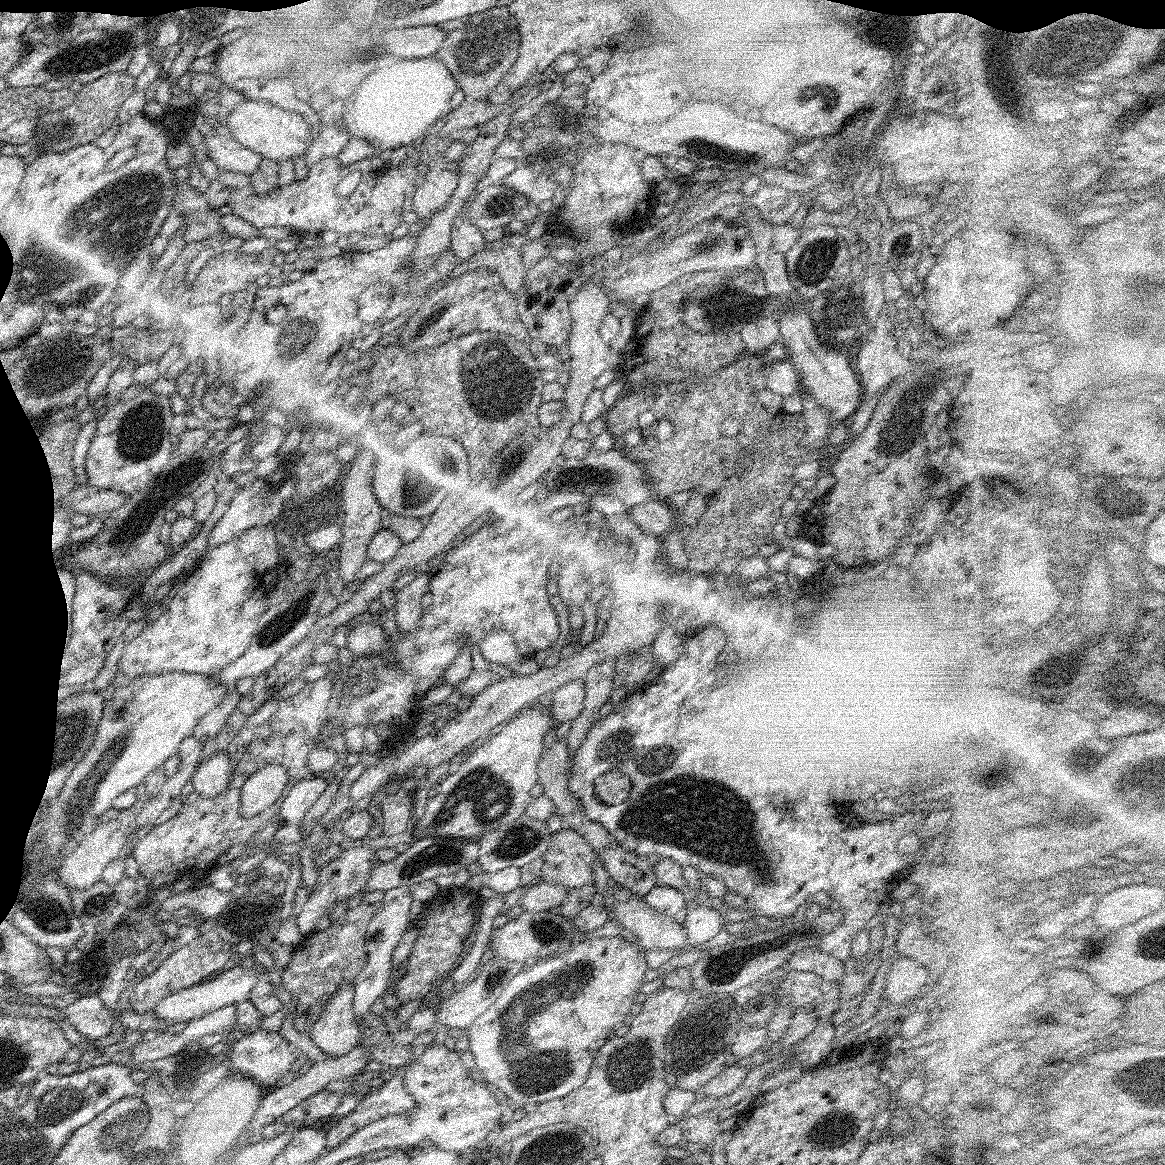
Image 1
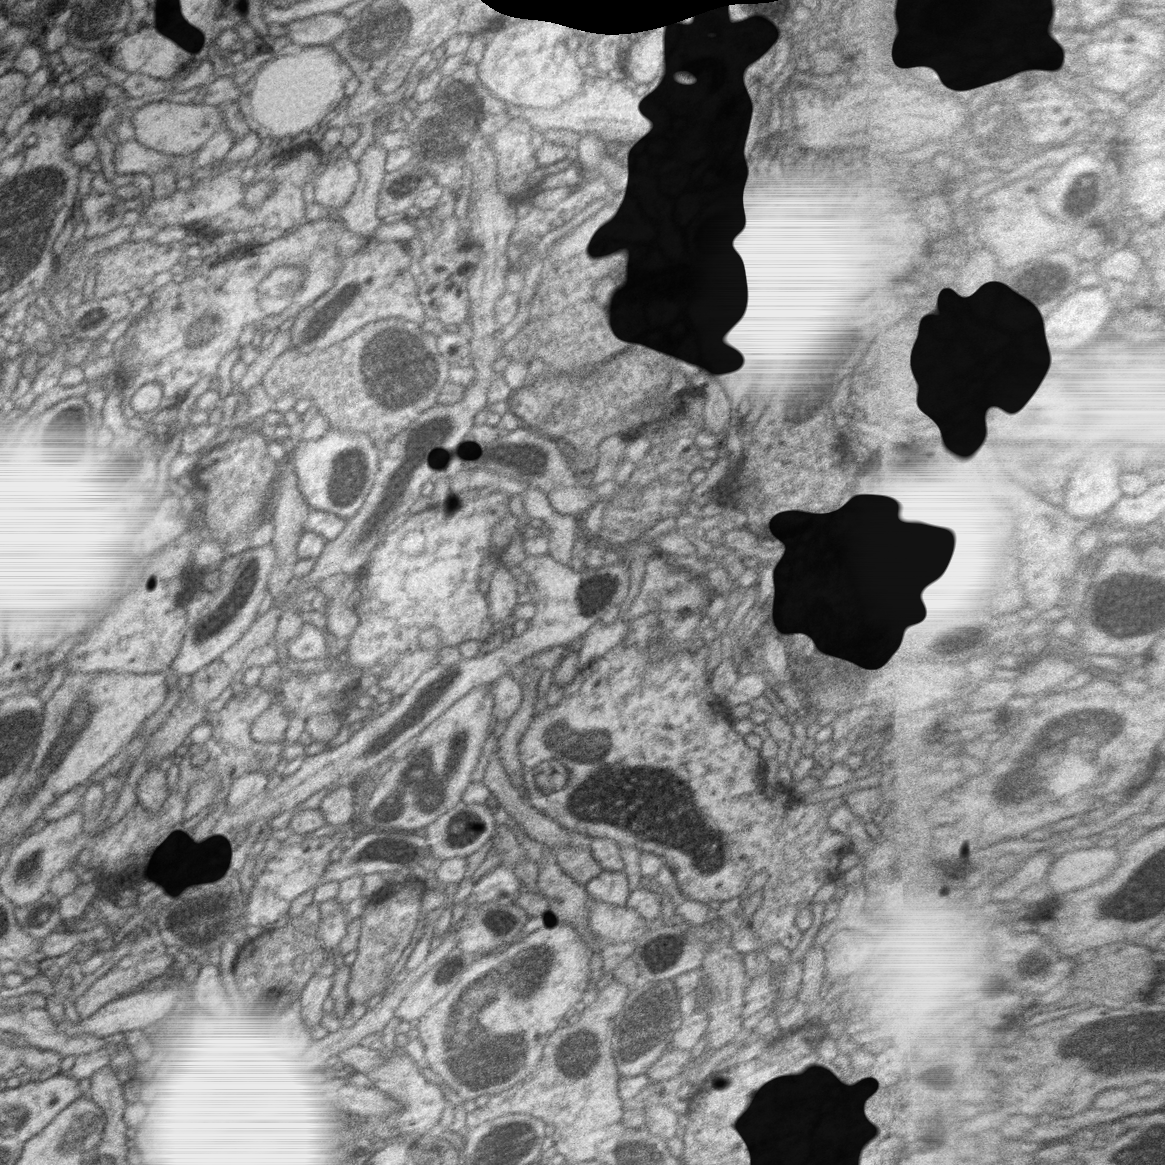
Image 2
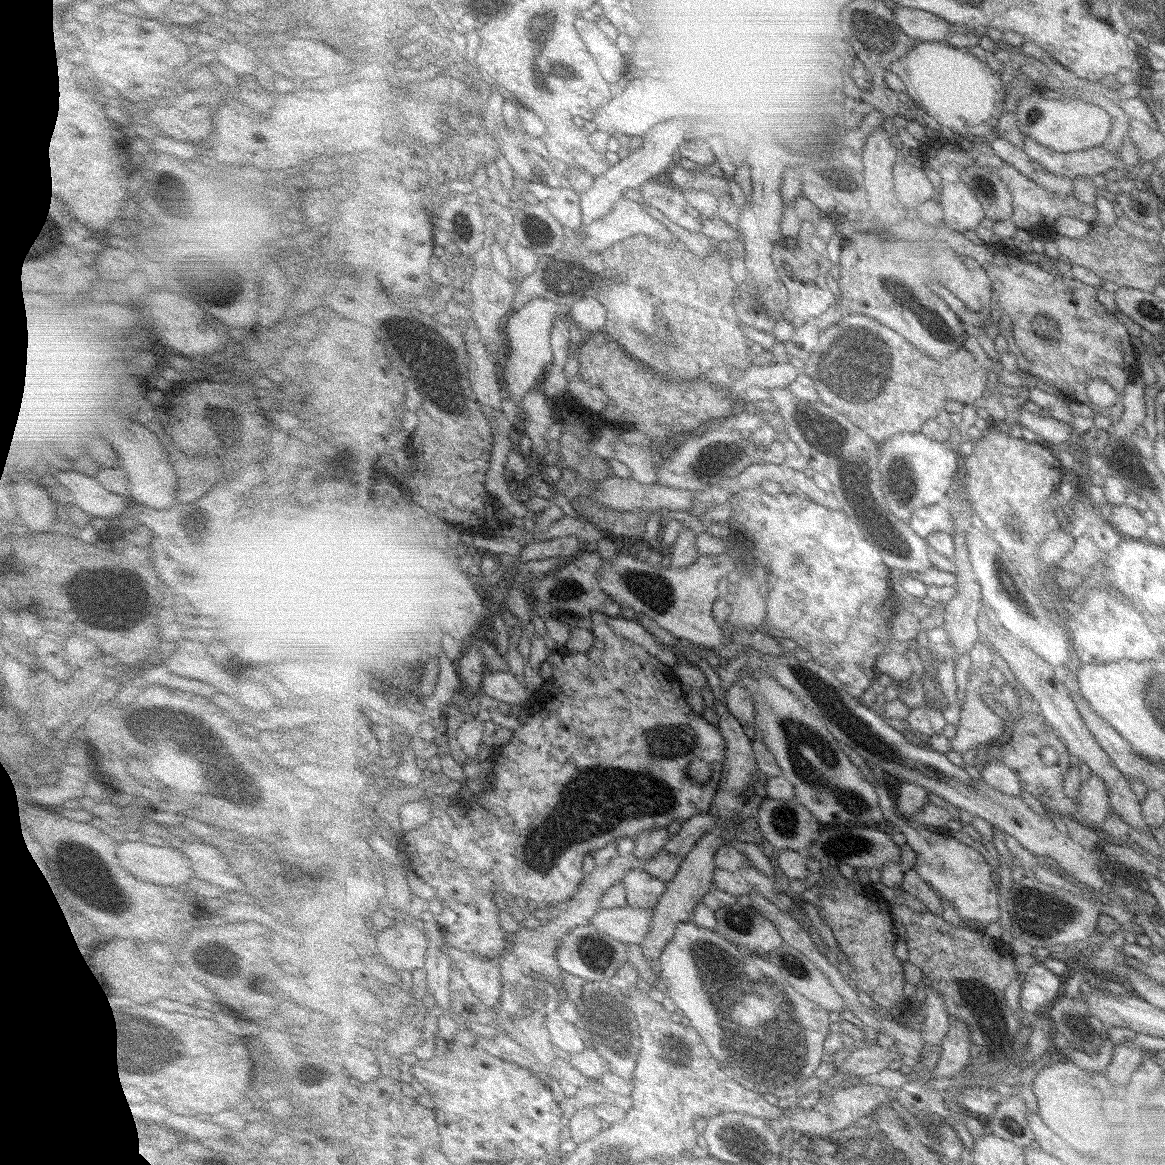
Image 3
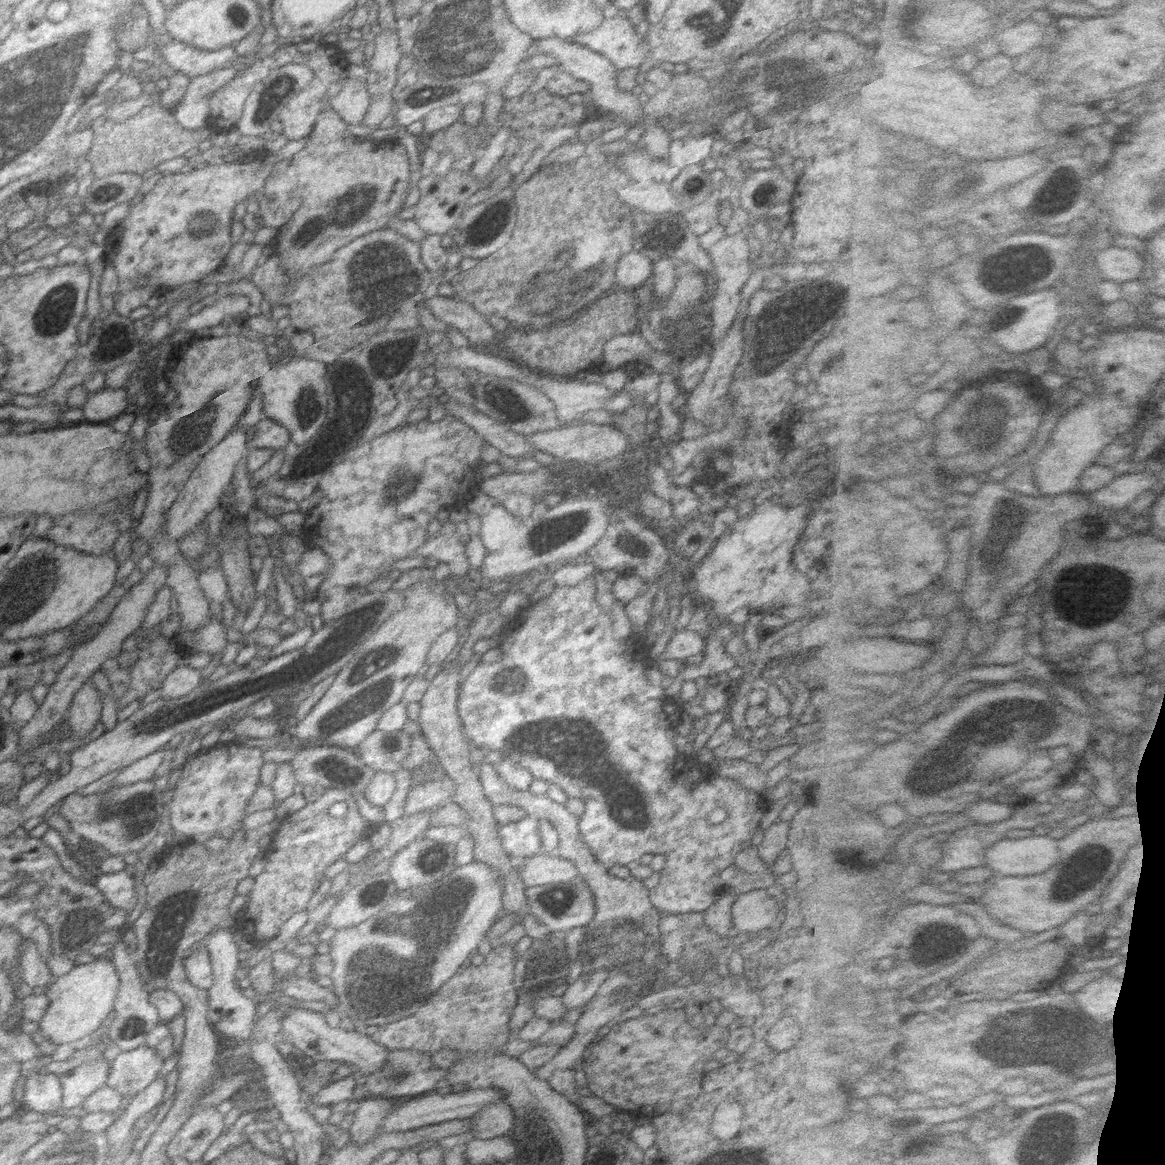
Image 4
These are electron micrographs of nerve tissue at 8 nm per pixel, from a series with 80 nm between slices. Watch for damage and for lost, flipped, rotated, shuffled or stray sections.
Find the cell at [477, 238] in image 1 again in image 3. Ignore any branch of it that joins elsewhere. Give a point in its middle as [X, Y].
[880, 156]

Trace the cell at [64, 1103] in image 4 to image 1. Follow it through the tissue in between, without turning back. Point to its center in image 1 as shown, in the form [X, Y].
[252, 1159]

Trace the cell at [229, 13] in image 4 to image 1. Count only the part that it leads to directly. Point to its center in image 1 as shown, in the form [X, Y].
[272, 134]

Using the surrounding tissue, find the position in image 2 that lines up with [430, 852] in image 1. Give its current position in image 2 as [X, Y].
[371, 848]

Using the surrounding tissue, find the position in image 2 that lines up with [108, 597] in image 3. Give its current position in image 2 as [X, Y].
[1141, 600]

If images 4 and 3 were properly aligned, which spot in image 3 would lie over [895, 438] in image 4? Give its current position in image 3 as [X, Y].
[312, 460]

